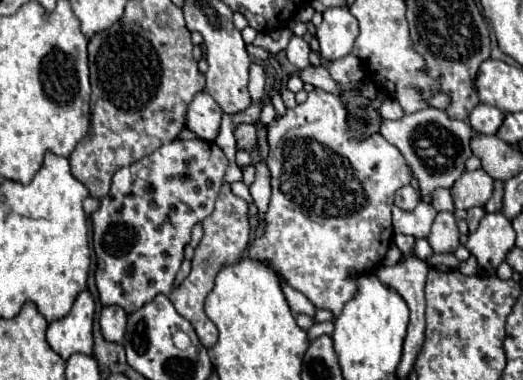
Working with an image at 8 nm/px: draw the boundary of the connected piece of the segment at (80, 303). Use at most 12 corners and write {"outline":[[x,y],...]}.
{"outline":[[85,289],[71,313],[49,325],[61,359],[91,355],[95,303]]}

